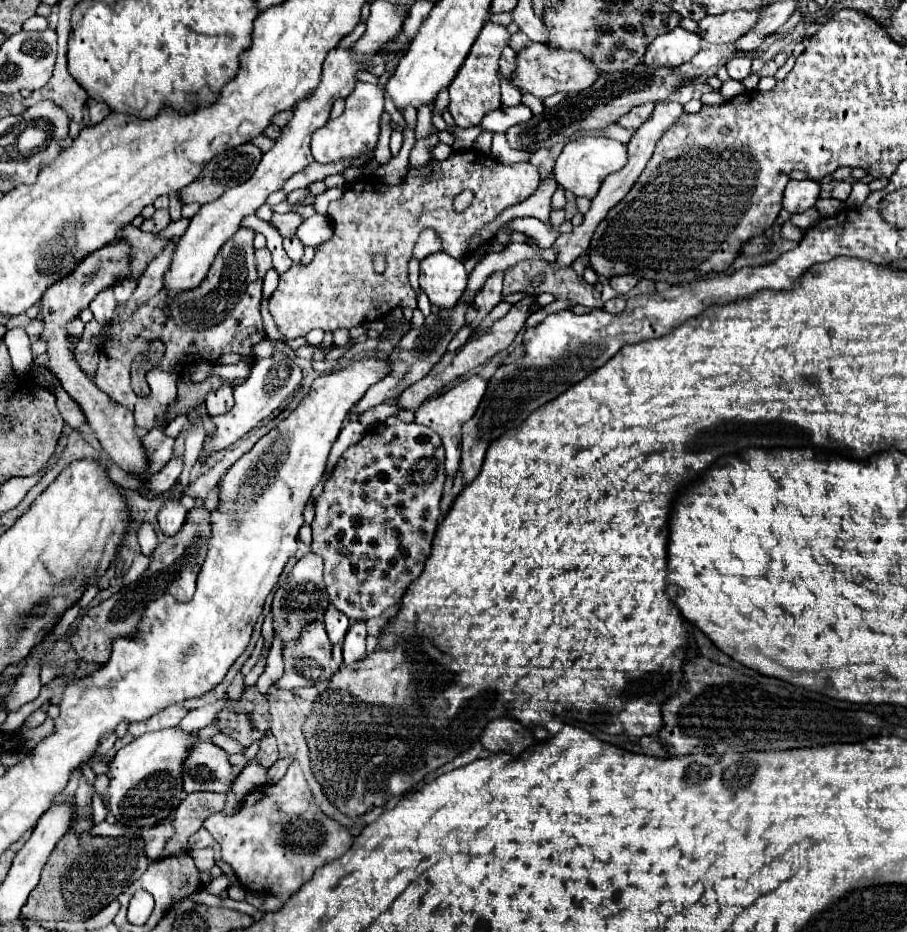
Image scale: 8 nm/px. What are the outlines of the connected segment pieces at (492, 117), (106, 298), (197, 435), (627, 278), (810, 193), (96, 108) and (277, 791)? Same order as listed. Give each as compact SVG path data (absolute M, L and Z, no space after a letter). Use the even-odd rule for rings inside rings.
M517 105L517 107L499 107L497 111L491 111L489 115L485 115L485 119L481 121L481 127L485 131L495 131L495 133L505 133L511 125L523 123L531 119L531 111L525 105Z
M113 289L109 291L101 291L101 295L97 295L97 299L93 299L93 303L89 305L89 309L93 311L93 317L99 325L109 325L115 313L115 297L113 297Z
M207 411L198 415L193 422L195 429L185 440L184 467L179 477L179 483L183 485L183 489L189 485L190 470L198 460L205 442L206 435L201 425L201 419L205 415L208 415Z
M623 275L623 277L617 277L617 279L611 279L609 283L611 283L611 287L619 293L619 295L625 295L625 293L629 293L635 285L637 285L637 277L633 277L633 275Z
M813 179L791 181L785 187L783 209L787 209L789 213L803 213L803 211L811 209L817 203L819 191L821 191L821 185L817 181L813 181Z
M93 103L91 107L89 107L89 117L91 117L91 121L93 123L101 123L105 117L109 117L109 113L111 113L111 109L105 105L105 103Z
M291 763L281 781L251 791L237 813L233 815L215 813L209 819L205 819L205 827L213 835L213 839L221 845L221 859L235 871L245 889L261 895L271 893L283 901L287 901L293 893L297 893L299 887L309 877L313 877L315 869L341 857L353 845L355 839L349 827L343 827L341 823L333 821L319 809L299 763Z

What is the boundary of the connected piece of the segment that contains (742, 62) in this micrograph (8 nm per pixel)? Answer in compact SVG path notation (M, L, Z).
M741 55L729 59L725 67L727 67L729 77L731 77L731 79L737 79L737 81L741 81L741 79L745 79L745 77L751 75L751 59L741 57Z

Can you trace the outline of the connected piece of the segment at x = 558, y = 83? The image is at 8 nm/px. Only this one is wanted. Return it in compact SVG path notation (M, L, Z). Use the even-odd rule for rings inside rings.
M529 43L523 51L517 53L517 69L513 73L513 83L521 89L521 93L529 91L539 99L545 99L553 93L577 93L587 89L601 77L601 69L581 51L563 51L553 49L543 43Z

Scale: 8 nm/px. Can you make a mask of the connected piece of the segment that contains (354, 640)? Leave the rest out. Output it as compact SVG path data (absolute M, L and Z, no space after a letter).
M353 623L345 635L345 641L343 641L343 659L345 659L345 665L355 665L359 663L361 659L367 657L367 651L365 651L365 637L367 637L367 631L365 631L365 623Z

